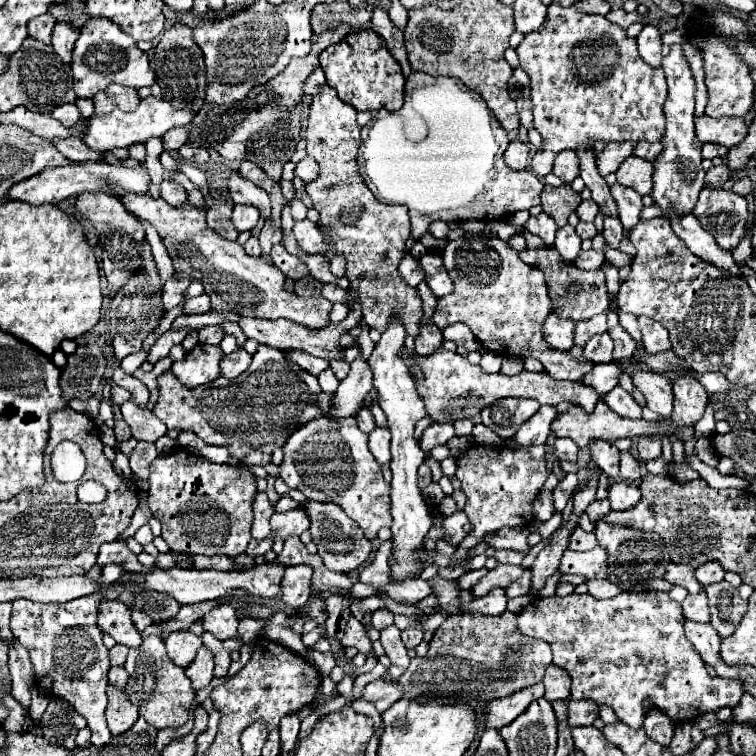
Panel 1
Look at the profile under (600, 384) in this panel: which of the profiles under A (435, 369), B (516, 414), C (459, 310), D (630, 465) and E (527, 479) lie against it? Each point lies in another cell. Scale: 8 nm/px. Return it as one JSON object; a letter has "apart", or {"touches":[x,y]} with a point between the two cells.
{"A":{"touches":[591,387]},"B":"apart","C":{"touches":[587,372]},"D":"apart","E":"apart"}

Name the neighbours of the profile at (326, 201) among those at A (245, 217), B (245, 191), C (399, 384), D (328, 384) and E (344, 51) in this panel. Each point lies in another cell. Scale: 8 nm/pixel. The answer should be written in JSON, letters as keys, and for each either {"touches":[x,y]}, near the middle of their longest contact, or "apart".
{"A":"apart","B":"apart","C":{"touches":[399,321]},"D":"apart","E":{"touches":[339,97]}}

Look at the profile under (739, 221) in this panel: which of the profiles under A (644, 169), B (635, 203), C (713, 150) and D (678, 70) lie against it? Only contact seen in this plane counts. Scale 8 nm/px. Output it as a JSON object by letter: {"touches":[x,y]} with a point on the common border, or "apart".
{"A":"apart","B":"apart","C":"apart","D":{"touches":[697,198]}}

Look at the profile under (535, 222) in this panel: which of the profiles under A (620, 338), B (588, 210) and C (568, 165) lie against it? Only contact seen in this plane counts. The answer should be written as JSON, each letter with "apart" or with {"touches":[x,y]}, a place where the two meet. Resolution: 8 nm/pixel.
{"A":"apart","B":"apart","C":"apart"}

